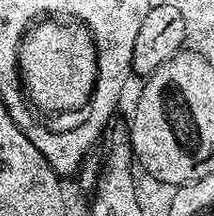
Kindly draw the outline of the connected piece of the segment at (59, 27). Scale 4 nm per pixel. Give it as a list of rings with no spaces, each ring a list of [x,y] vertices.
[[[47,18],[34,23],[21,40],[17,68],[21,72],[25,95],[38,113],[80,113],[89,103],[97,77],[97,51],[93,36],[80,22]]]

